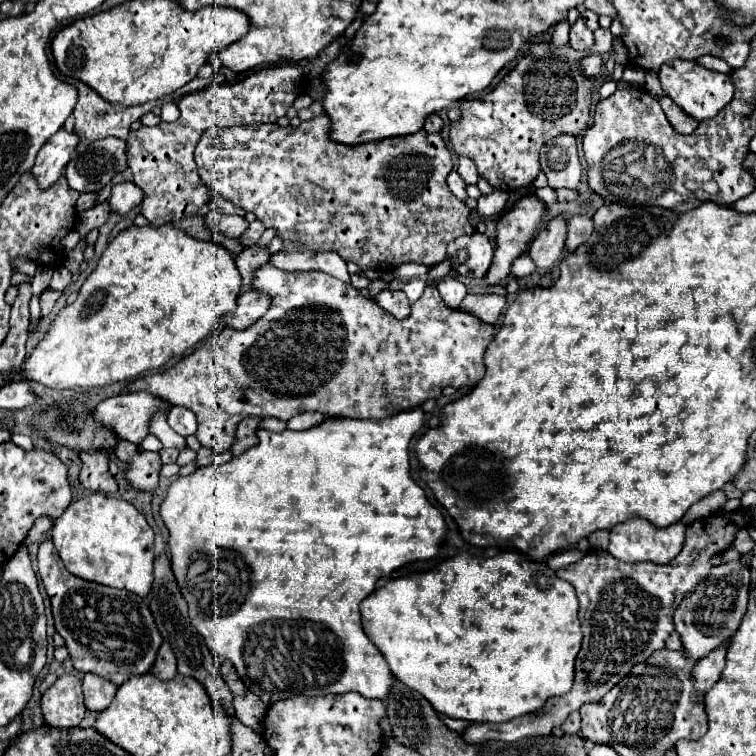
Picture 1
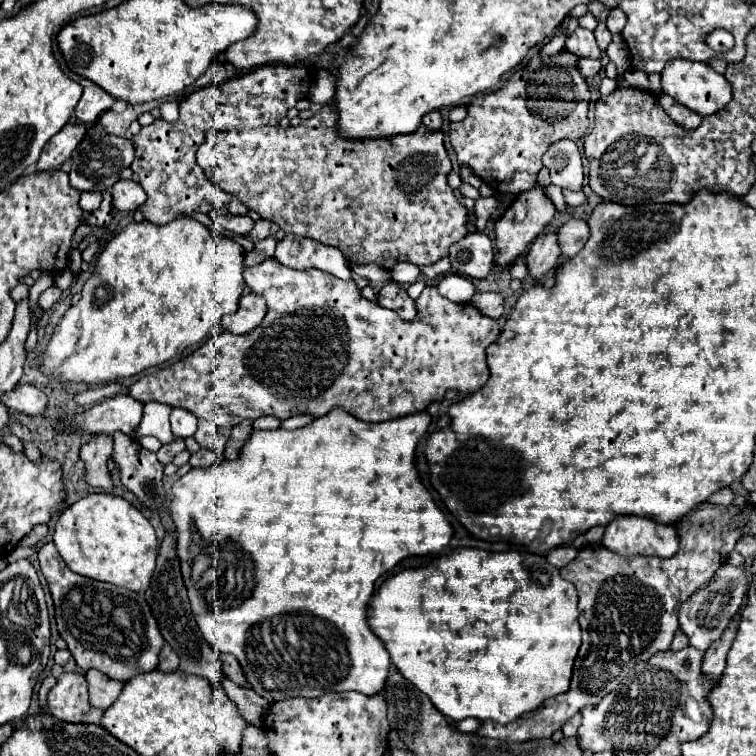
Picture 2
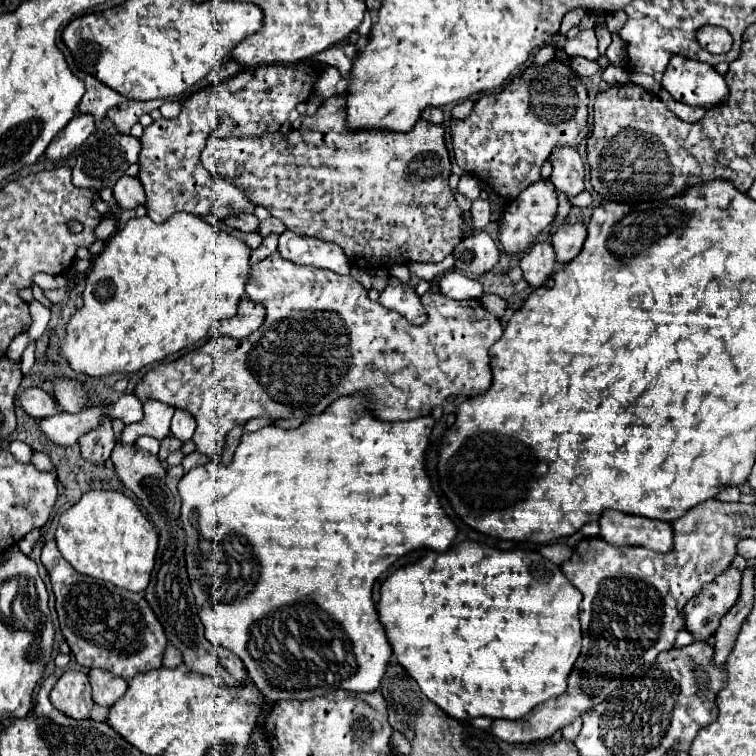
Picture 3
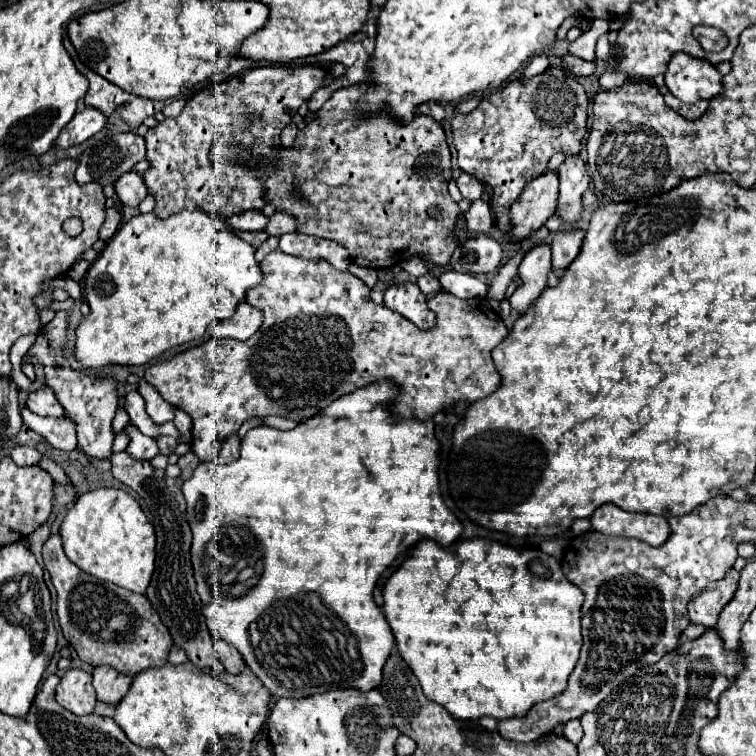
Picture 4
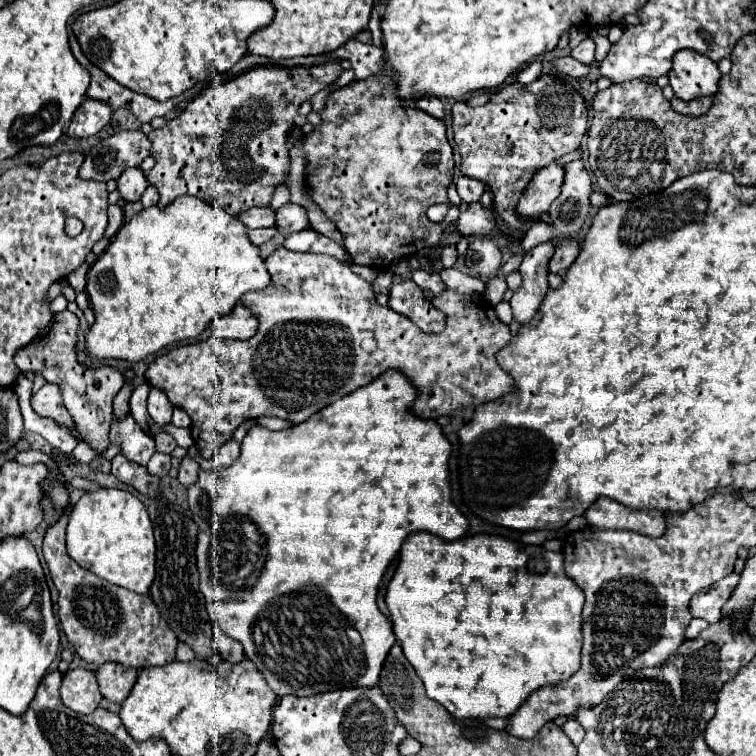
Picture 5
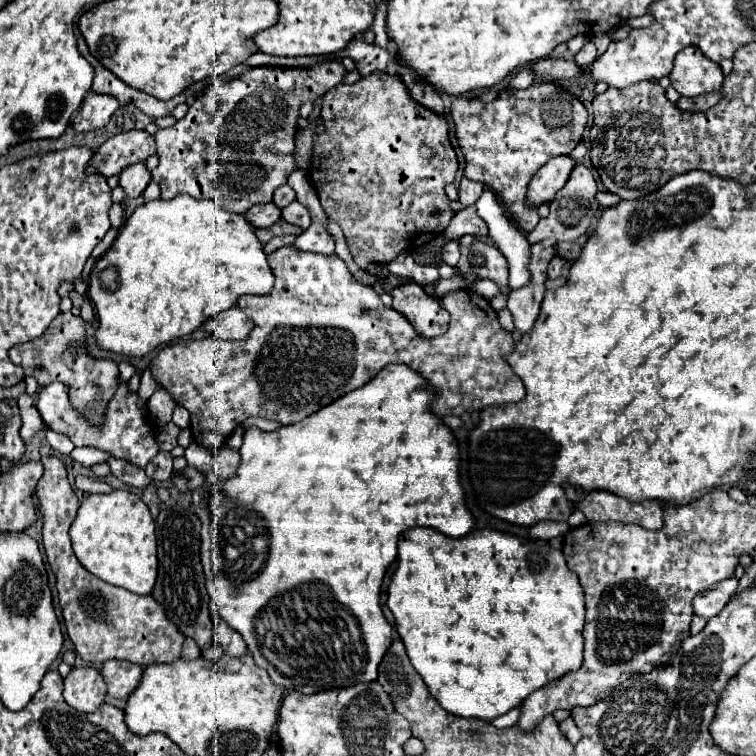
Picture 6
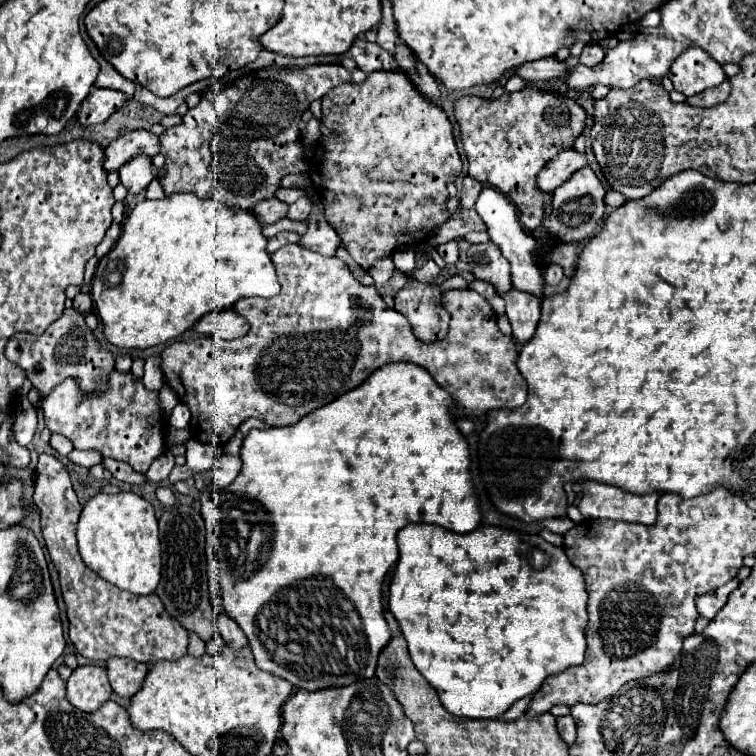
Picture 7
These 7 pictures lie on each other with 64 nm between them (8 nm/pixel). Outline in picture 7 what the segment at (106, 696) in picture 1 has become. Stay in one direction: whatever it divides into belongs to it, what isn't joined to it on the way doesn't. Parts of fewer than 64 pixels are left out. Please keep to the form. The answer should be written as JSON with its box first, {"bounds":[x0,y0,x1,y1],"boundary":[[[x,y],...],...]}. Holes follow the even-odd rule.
{"bounds":[106,658,148,698],"boundary":[[[110,658],[106,662],[106,672],[108,672],[108,680],[114,694],[130,698],[140,690],[146,678],[148,666],[134,662],[130,658]]]}

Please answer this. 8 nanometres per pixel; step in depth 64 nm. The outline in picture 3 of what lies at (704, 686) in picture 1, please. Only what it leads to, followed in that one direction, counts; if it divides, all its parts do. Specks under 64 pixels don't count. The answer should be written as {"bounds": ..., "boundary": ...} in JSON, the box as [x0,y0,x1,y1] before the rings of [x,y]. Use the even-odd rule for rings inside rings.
{"bounds":[712,568,754,666],"boundary":[[[746,568],[744,570],[744,576],[742,576],[742,592],[740,592],[740,598],[736,602],[736,606],[722,618],[720,622],[720,628],[714,636],[714,656],[712,656],[712,662],[716,666],[724,666],[726,664],[726,658],[736,642],[736,636],[742,628],[742,622],[744,618],[748,616],[748,612],[752,610],[754,606],[754,584],[752,584],[752,578],[754,578],[754,570],[752,568]]]}

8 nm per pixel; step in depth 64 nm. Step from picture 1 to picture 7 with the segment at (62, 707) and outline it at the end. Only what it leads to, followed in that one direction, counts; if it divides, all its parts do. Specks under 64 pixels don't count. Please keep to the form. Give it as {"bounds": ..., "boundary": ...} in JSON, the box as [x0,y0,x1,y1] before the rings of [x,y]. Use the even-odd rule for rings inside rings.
{"bounds":[66,666,112,712],"boundary":[[[80,666],[66,682],[68,702],[84,712],[96,712],[110,696],[112,688],[106,670],[98,666]]]}

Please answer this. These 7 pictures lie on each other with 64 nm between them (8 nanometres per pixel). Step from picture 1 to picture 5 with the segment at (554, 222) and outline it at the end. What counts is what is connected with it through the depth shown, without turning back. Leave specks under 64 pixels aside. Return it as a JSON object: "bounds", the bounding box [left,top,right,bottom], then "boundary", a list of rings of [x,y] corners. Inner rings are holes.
{"bounds":[510,242,554,324],"boundary":[[[544,242],[532,248],[520,264],[522,286],[514,292],[510,300],[514,318],[520,324],[528,322],[536,314],[540,302],[544,300],[544,294],[548,290],[548,262],[552,254],[554,254],[554,244]]]}

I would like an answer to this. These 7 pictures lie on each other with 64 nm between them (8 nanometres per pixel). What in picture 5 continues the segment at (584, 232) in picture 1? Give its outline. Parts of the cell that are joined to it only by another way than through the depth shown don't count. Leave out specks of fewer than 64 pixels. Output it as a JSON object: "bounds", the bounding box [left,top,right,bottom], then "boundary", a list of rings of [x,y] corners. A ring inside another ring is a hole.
{"bounds":[550,240,580,274],"boundary":[[[576,240],[556,242],[556,250],[554,250],[554,256],[550,260],[550,272],[558,274],[558,272],[570,268],[570,264],[576,260],[578,252],[580,252],[580,244]]]}

